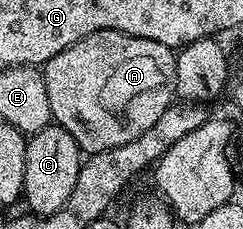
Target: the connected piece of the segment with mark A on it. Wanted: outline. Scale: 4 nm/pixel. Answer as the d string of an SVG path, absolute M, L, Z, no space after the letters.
M99 30L82 40L78 40L74 44L70 44L65 50L58 52L58 56L54 56L51 60L44 63L42 73L46 80L46 96L50 99L52 122L55 125L66 128L66 132L70 132L70 136L74 136L74 140L79 144L81 151L85 155L106 152L106 148L122 148L122 144L130 144L130 140L142 136L142 132L146 132L146 128L153 126L158 121L158 116L162 116L162 112L166 112L166 108L172 105L174 99L177 97L176 54L173 47L166 44L158 44L158 40L146 40L138 36L123 34L117 30Z

